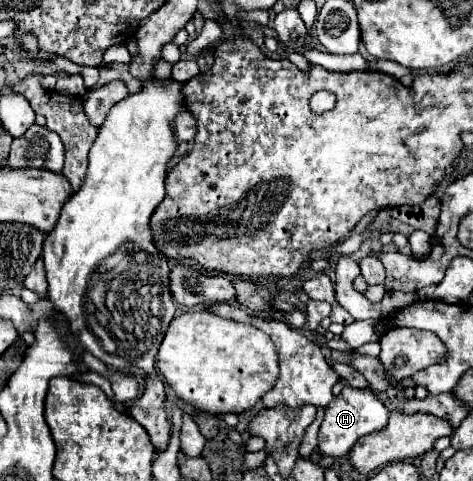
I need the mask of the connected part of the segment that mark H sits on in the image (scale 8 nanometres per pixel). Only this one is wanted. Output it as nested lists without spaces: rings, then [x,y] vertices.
[[[345,386],[341,390],[341,394],[335,396],[333,402],[325,408],[325,420],[319,430],[319,446],[317,448],[325,456],[333,456],[333,458],[347,456],[359,438],[363,438],[371,432],[383,430],[387,426],[387,420],[389,420],[389,410],[371,388],[355,390],[355,388]]]

